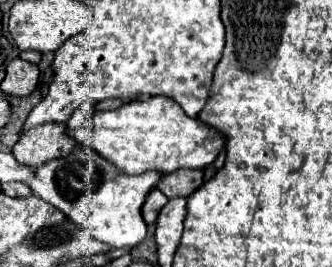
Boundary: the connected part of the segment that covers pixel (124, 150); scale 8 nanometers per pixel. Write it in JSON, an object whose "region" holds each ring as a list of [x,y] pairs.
{"region":[[[147,97],[113,111],[95,111],[87,127],[67,129],[67,135],[79,147],[91,147],[103,159],[109,159],[119,173],[127,175],[145,171],[167,175],[179,169],[203,169],[215,161],[225,143],[223,135],[187,117],[181,105],[169,97]]]}

